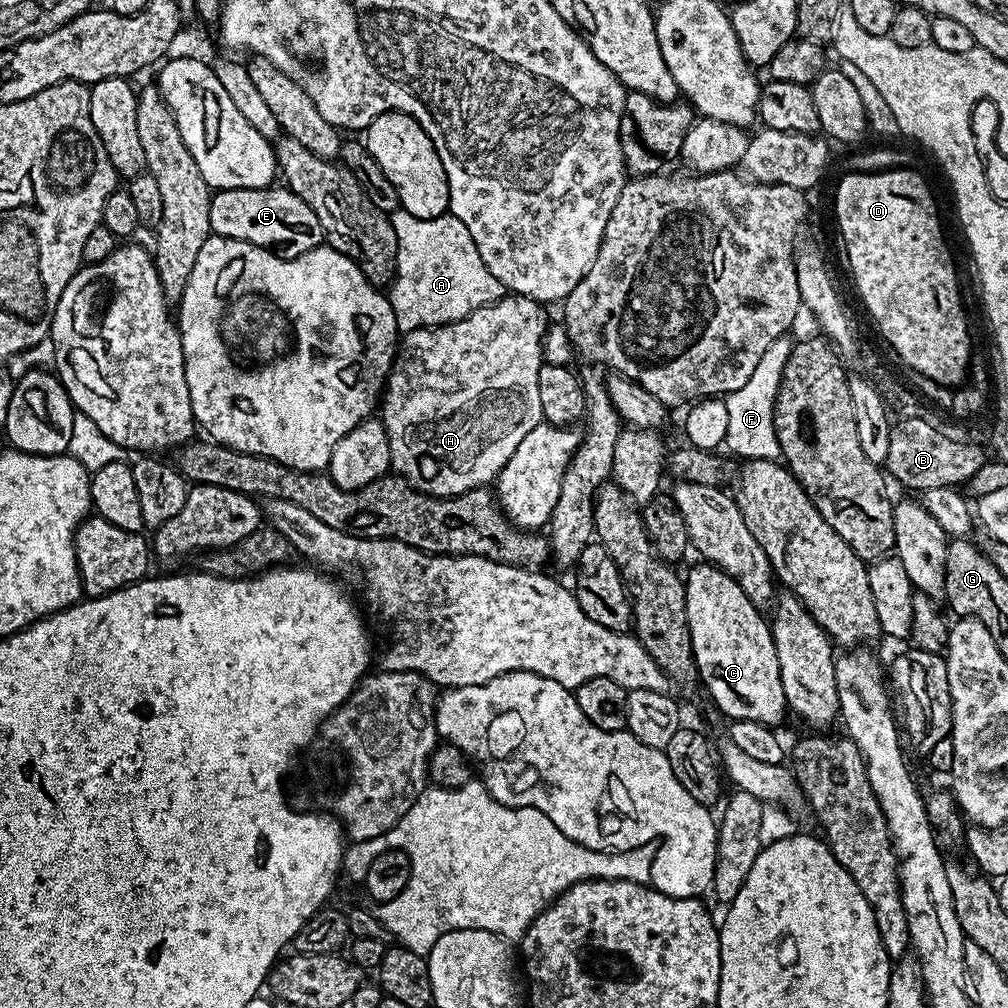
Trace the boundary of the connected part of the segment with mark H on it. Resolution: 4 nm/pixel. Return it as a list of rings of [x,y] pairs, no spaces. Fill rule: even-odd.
[[[505,294],[498,302],[474,310],[469,316],[453,324],[440,324],[436,328],[419,328],[403,333],[396,350],[396,359],[392,361],[392,368],[388,372],[386,387],[382,393],[382,407],[378,412],[379,419],[384,421],[392,459],[391,471],[395,475],[401,476],[406,482],[410,482],[410,486],[431,496],[461,496],[464,492],[491,485],[491,480],[495,481],[512,464],[512,455],[514,450],[518,450],[518,442],[522,442],[526,434],[536,432],[544,420],[542,398],[538,394],[538,374],[540,367],[546,363],[544,334],[550,327],[550,319],[544,313],[544,308],[541,301]]]

